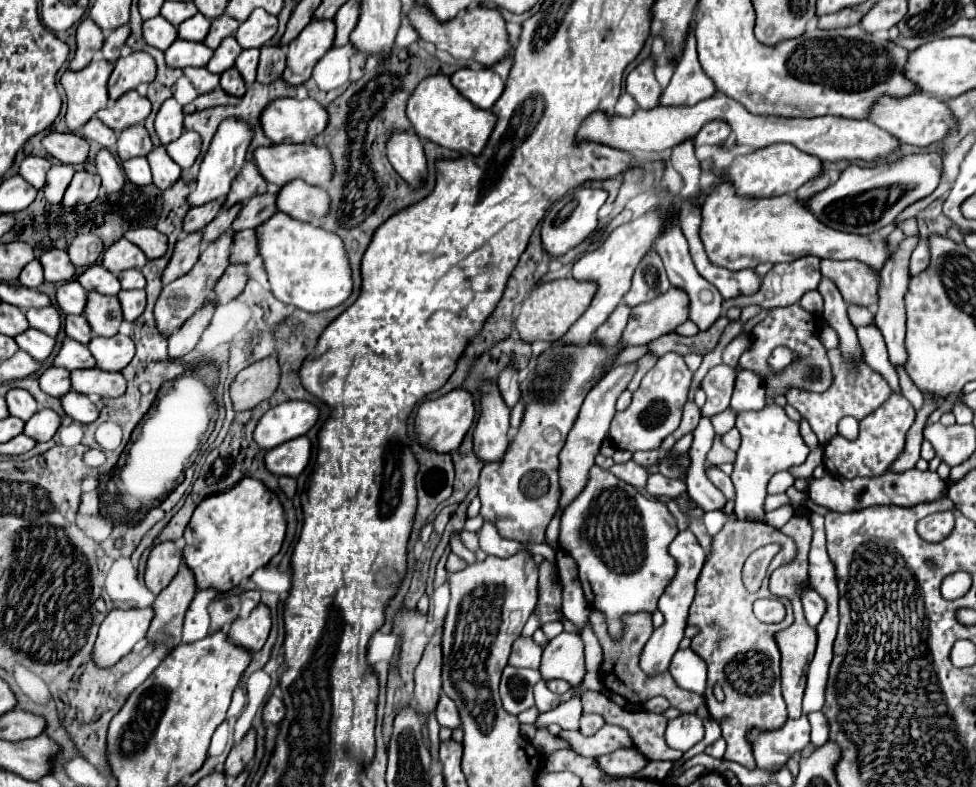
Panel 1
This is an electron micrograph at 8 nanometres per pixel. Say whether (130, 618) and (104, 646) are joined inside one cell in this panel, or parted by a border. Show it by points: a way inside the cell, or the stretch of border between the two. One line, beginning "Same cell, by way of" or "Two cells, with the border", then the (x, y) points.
Same cell, by way of (121, 634)

